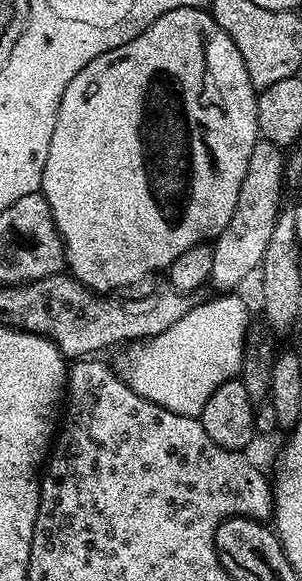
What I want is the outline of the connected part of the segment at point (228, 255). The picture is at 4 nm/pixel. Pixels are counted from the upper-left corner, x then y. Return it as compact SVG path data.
M263 139L257 140L254 151L250 151L250 159L246 163L246 175L242 178L242 191L238 191L238 203L234 203L234 215L230 223L226 223L220 236L215 238L212 250L214 251L214 271L211 284L217 285L220 291L236 291L239 285L248 276L259 270L262 259L266 255L266 247L270 243L270 235L274 231L274 223L282 212L280 200L284 197L284 157L281 146Z

